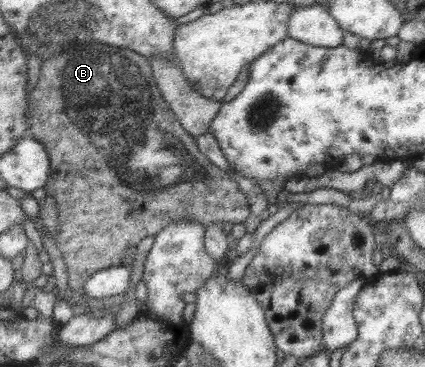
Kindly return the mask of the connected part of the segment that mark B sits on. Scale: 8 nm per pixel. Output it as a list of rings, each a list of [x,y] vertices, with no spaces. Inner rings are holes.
[[[91,43],[81,47],[81,51],[71,49],[60,52],[60,55],[50,57],[40,65],[38,81],[35,87],[28,93],[28,110],[26,122],[28,134],[45,147],[50,162],[50,173],[44,190],[47,197],[51,198],[57,207],[57,229],[55,236],[56,248],[66,265],[68,290],[73,293],[83,294],[85,281],[96,271],[111,266],[121,266],[127,261],[127,249],[136,246],[140,239],[147,235],[158,234],[165,229],[170,222],[193,221],[201,223],[204,227],[211,223],[231,222],[243,224],[250,215],[249,203],[245,193],[239,189],[239,185],[229,177],[228,171],[223,171],[212,165],[205,155],[202,155],[196,147],[196,139],[189,135],[176,120],[174,113],[164,102],[153,79],[149,60],[141,57],[127,57],[123,59],[122,47],[107,46],[103,43]]]

